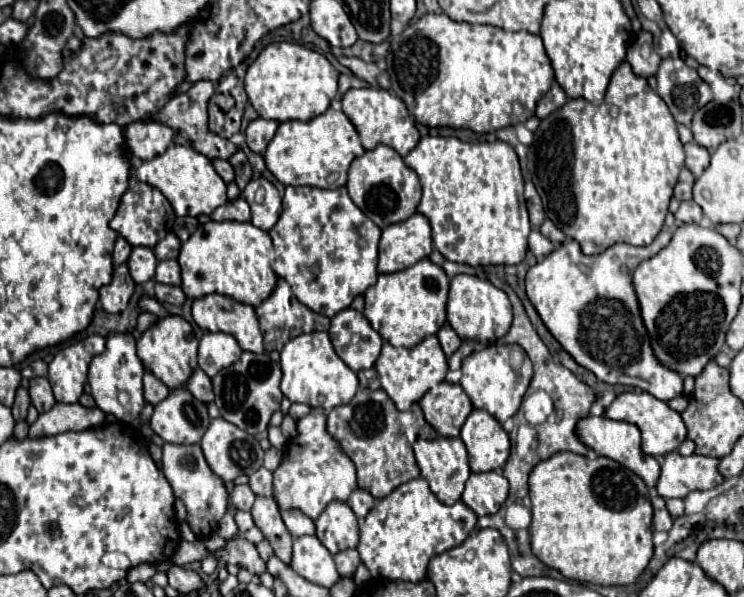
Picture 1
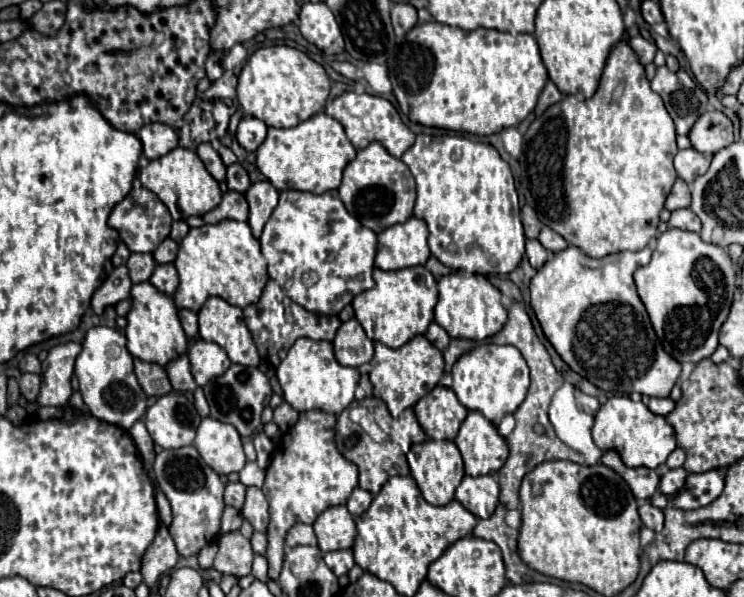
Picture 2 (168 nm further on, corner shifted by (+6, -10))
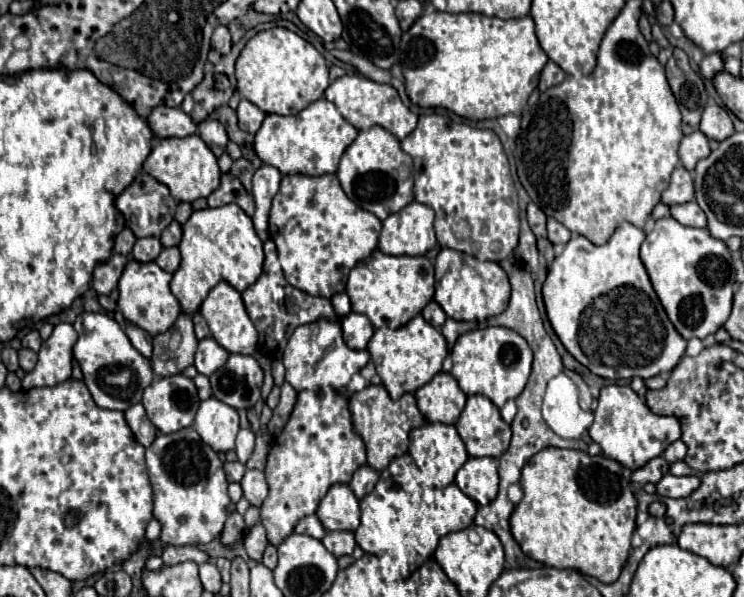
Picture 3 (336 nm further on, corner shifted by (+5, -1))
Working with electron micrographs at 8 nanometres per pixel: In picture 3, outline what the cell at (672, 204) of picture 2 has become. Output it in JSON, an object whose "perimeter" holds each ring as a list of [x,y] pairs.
{"perimeter":[[[679,165],[669,181],[669,187],[663,191],[661,195],[661,203],[665,205],[681,205],[681,203],[689,203],[695,199],[695,191],[693,191],[693,177],[691,173]]]}

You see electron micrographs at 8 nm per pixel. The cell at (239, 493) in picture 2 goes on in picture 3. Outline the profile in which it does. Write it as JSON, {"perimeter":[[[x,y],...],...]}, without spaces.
{"perimeter":[[[225,461],[225,473],[227,473],[227,481],[241,481],[243,473],[245,473],[245,465],[239,461]]]}

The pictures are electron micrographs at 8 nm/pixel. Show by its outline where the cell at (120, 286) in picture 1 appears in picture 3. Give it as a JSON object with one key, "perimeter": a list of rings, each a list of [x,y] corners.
{"perimeter":[[[113,253],[107,261],[103,261],[95,267],[91,287],[101,295],[109,295],[117,287],[117,281],[123,273],[125,263],[127,263],[127,257],[123,257],[119,253]]]}

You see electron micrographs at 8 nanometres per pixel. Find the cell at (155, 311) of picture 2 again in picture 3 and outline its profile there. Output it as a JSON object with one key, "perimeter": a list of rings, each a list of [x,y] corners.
{"perimeter":[[[131,257],[117,283],[117,291],[119,291],[117,307],[121,309],[125,319],[129,319],[133,325],[145,329],[147,333],[151,333],[151,335],[163,333],[173,327],[173,323],[181,311],[181,305],[179,305],[177,297],[171,293],[169,283],[171,283],[171,273],[159,269],[159,265],[155,261],[139,263]]]}

